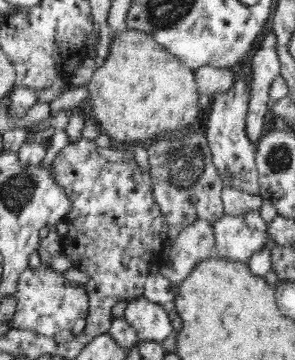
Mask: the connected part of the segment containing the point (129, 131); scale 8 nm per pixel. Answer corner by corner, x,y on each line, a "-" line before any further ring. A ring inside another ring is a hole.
125,30
113,38
109,56
103,66
93,72
88,90
91,112
102,134
120,146
143,145
143,142
159,134
173,134
175,130
185,130
186,126
193,126
203,113
197,107
199,92
194,72
185,67
174,54
166,52
152,36
140,30

